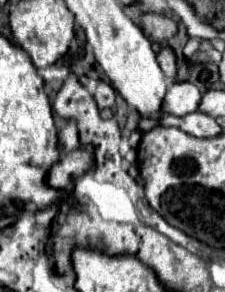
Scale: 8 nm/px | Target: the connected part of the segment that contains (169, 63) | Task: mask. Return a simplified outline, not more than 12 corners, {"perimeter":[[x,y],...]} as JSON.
{"perimeter":[[164,46],[158,64],[166,78],[176,76],[176,54]]}

